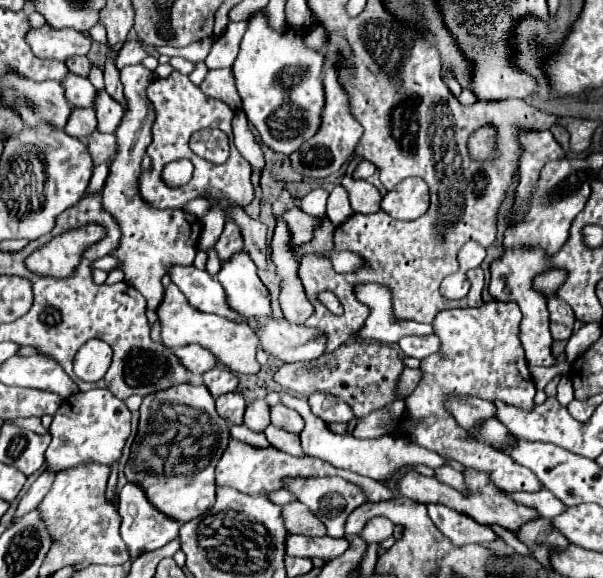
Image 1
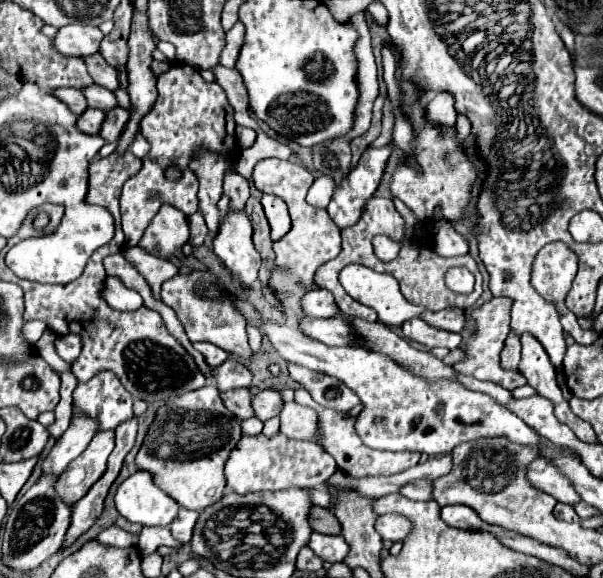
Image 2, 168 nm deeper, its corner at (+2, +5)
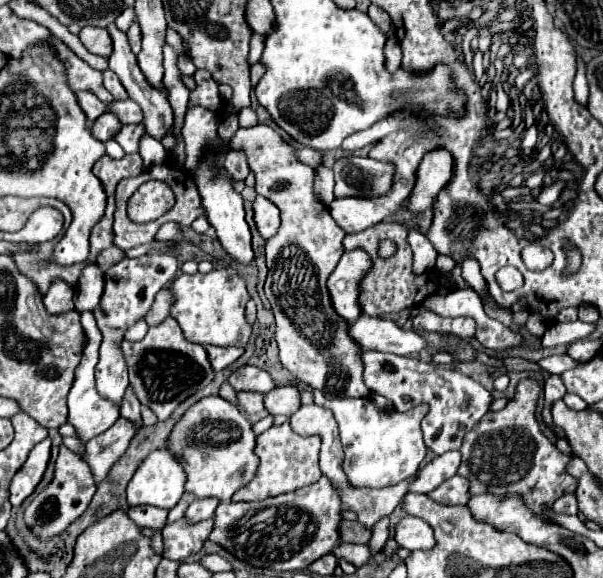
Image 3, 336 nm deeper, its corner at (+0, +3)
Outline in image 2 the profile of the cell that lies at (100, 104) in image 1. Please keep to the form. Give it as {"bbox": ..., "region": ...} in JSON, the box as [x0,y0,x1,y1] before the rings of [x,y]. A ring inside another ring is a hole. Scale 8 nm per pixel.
{"bbox":[100,107,130,143],"region":[[[120,107],[120,109],[108,111],[106,121],[104,121],[104,125],[102,125],[102,131],[100,131],[100,137],[106,139],[106,141],[110,141],[110,143],[112,143],[112,141],[118,141],[128,121],[130,121],[130,113],[128,113],[126,109]]]}

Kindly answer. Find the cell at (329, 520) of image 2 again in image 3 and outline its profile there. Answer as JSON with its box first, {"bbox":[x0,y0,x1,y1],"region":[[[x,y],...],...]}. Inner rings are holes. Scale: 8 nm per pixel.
{"bbox":[340,521,372,545],"region":[[[342,521],[340,523],[340,535],[342,535],[342,543],[364,543],[364,545],[372,537],[372,533],[356,521]]]}

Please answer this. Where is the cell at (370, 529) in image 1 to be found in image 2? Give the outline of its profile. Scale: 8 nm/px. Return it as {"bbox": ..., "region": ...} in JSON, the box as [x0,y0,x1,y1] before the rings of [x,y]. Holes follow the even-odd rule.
{"bbox":[376,515,412,541],"region":[[[380,515],[376,521],[376,529],[382,539],[388,541],[404,541],[412,533],[412,521],[402,515]]]}

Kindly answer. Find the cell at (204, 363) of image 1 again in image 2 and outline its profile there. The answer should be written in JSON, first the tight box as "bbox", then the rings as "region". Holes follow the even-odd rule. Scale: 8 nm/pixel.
{"bbox":[194,343,230,367],"region":[[[196,343],[194,347],[204,355],[206,363],[208,363],[210,367],[218,367],[218,365],[222,365],[222,363],[230,357],[224,349],[220,349],[220,347],[212,345],[212,343]]]}

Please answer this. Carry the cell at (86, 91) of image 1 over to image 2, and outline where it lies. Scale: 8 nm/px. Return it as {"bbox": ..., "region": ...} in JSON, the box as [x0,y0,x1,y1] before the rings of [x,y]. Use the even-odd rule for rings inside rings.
{"bbox":[84,85,118,111],"region":[[[90,85],[90,87],[84,89],[84,93],[86,93],[86,97],[88,97],[88,105],[90,105],[90,107],[104,109],[104,111],[118,107],[116,95],[114,95],[112,91],[100,87],[100,85]]]}

